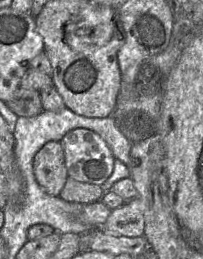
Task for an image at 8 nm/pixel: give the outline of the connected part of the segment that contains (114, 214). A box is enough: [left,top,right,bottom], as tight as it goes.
[102,197,144,238]

